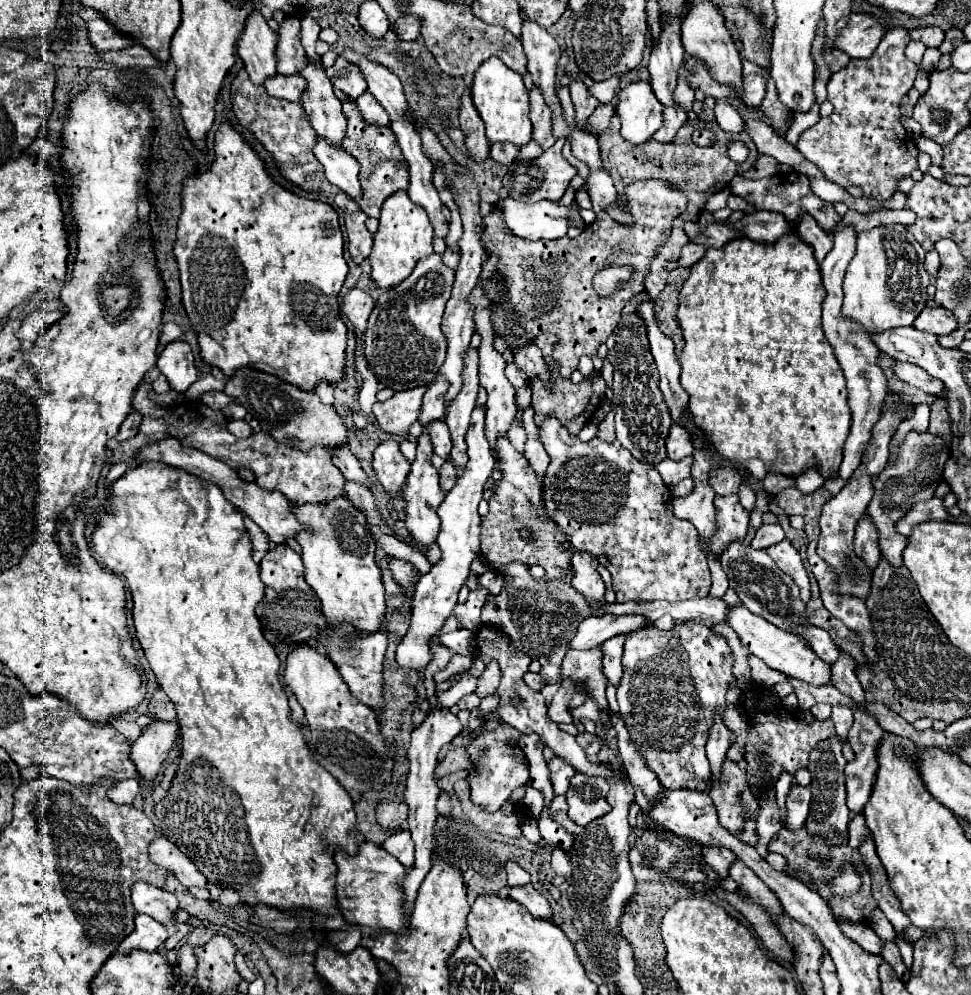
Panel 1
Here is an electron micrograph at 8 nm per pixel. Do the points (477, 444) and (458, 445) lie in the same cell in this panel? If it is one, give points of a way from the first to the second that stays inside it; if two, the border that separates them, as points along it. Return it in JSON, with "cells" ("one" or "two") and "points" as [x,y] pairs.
{"cells":"two","points":[[457,477],[462,475],[467,464],[465,437],[470,427],[472,412],[477,405]]}

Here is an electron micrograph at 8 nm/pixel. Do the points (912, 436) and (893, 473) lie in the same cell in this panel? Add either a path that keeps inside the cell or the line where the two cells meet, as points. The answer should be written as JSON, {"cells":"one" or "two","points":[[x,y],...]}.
{"cells":"one","points":[[913,459]]}

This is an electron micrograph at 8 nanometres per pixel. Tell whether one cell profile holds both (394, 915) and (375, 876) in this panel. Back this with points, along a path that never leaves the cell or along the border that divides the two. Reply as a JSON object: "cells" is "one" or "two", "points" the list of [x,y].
{"cells":"one","points":[[381,900]]}

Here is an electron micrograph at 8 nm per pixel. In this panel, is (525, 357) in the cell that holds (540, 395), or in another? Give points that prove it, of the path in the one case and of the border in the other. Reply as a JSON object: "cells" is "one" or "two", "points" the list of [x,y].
{"cells":"two","points":[[530,379],[540,379],[549,391],[553,390],[551,370],[547,367],[547,362],[544,360],[540,348],[534,344],[534,341]]}

